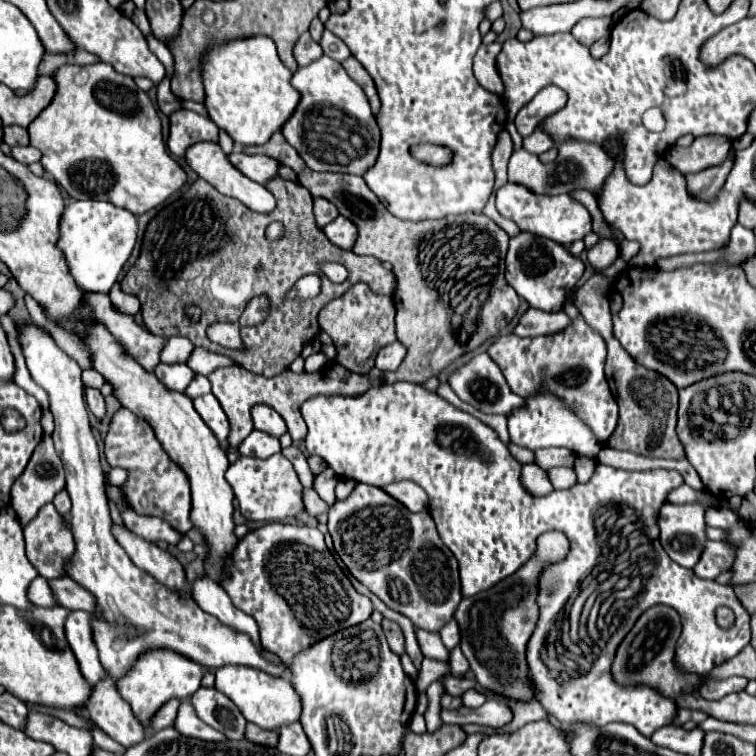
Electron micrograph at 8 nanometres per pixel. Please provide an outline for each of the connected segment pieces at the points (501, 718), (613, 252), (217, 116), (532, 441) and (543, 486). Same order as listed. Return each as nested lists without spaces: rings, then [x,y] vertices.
[[[486,700],[484,706],[480,706],[480,708],[462,708],[462,710],[442,708],[440,718],[442,718],[444,724],[464,726],[464,724],[474,722],[474,724],[484,724],[484,726],[498,728],[498,726],[504,726],[512,720],[512,710],[508,706],[504,706],[502,702]]]
[[[600,240],[592,250],[588,250],[588,262],[598,268],[598,270],[606,270],[610,264],[614,264],[614,260],[620,256],[620,248],[614,240]]]
[[[256,36],[236,40],[226,46],[212,46],[202,62],[206,108],[218,128],[226,130],[236,144],[258,146],[284,128],[292,118],[300,92],[290,84],[292,72],[280,62],[278,48],[272,38]]]
[[[538,394],[534,398],[528,398],[526,408],[516,410],[514,414],[508,416],[508,430],[510,430],[510,440],[516,446],[532,451],[545,447],[565,447],[574,450],[574,453],[580,456],[596,458],[602,449],[602,444],[596,442],[590,428],[582,420],[578,420],[576,414],[561,400],[550,394]]]
[[[524,464],[522,466],[520,482],[522,482],[524,490],[528,494],[532,494],[532,496],[546,496],[546,494],[550,494],[554,490],[550,480],[548,480],[548,474],[536,464]]]

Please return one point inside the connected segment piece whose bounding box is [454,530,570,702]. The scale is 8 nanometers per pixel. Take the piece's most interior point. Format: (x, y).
(496, 625)

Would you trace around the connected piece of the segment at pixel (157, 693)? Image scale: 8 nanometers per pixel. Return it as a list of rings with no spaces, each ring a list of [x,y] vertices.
[[[154,648],[148,652],[142,652],[136,662],[132,664],[132,668],[116,680],[116,688],[120,692],[120,696],[130,704],[134,716],[148,728],[150,732],[150,718],[154,716],[154,712],[170,698],[190,698],[198,688],[200,688],[200,680],[202,680],[202,666],[196,664],[194,660],[180,656],[174,650],[168,648]]]

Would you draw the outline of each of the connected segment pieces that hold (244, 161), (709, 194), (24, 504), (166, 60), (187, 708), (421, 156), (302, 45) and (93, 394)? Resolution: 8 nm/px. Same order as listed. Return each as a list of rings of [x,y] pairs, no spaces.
[[[232,152],[230,162],[240,172],[244,172],[244,176],[248,176],[260,184],[268,184],[272,178],[276,178],[278,168],[280,168],[280,162],[270,156],[250,156],[244,152]]]
[[[728,158],[720,166],[712,166],[712,168],[694,172],[694,174],[684,174],[690,196],[696,200],[704,200],[704,202],[714,200],[718,196],[718,192],[722,190],[726,176],[730,174],[730,168],[732,168],[732,160]]]
[[[44,435],[42,440],[36,446],[28,466],[24,468],[24,472],[20,474],[20,478],[12,484],[12,508],[16,510],[18,518],[22,524],[30,522],[38,508],[44,506],[44,502],[50,502],[54,498],[56,492],[60,492],[64,488],[64,468],[62,468],[62,462],[54,450],[54,443],[52,437]]]
[[[152,34],[148,36],[148,46],[150,46],[150,50],[156,54],[156,58],[166,66],[166,76],[170,78],[170,76],[174,74],[174,56],[172,56],[172,52],[168,50],[168,46],[166,46],[164,42],[160,42],[160,40],[156,40]]]
[[[184,700],[178,708],[178,716],[176,716],[176,722],[174,722],[174,728],[184,734],[184,736],[190,736],[190,738],[200,738],[200,740],[208,740],[208,742],[220,742],[220,740],[226,740],[222,732],[210,728],[208,724],[204,724],[192,704],[188,700]]]
[[[420,144],[420,146],[414,146],[410,150],[410,154],[414,158],[418,158],[420,162],[426,162],[430,166],[446,166],[452,162],[454,158],[454,152],[450,152],[450,148],[446,146],[434,146],[434,144]]]
[[[310,34],[300,36],[300,40],[298,40],[298,44],[296,44],[296,62],[298,62],[300,68],[304,68],[306,64],[312,64],[312,62],[318,60],[322,54],[324,54],[324,52],[322,52],[320,44],[316,44],[316,42],[310,38]]]
[[[86,386],[86,388],[84,388],[84,394],[86,394],[86,404],[88,404],[90,412],[92,412],[96,418],[104,418],[106,406],[104,406],[104,398],[102,398],[100,390]]]

